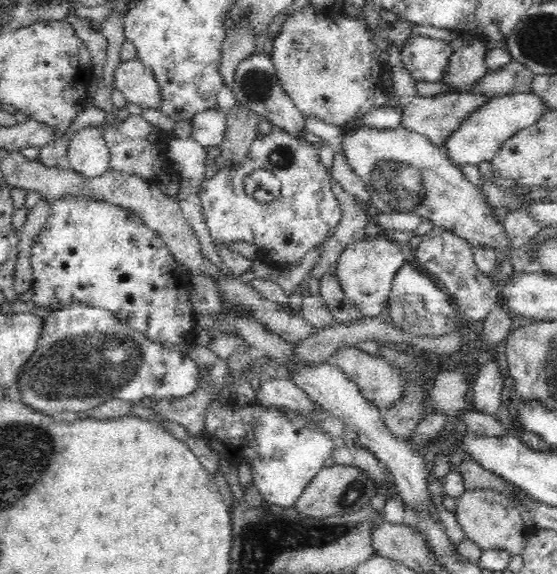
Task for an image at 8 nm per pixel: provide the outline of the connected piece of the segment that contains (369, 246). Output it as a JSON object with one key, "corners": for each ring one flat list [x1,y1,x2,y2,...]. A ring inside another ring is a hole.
{"corners":[[378,235,360,242,349,244,341,257,338,259,336,275,341,284,343,293,358,308,358,312,365,316,383,316,386,313,388,299,392,290,395,275,407,262,401,248,401,241,391,237,390,240,384,235]]}

